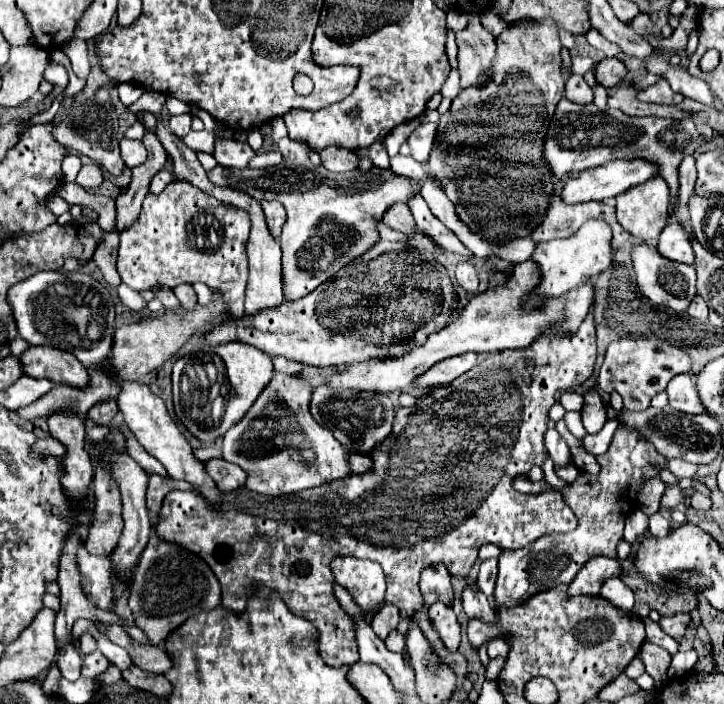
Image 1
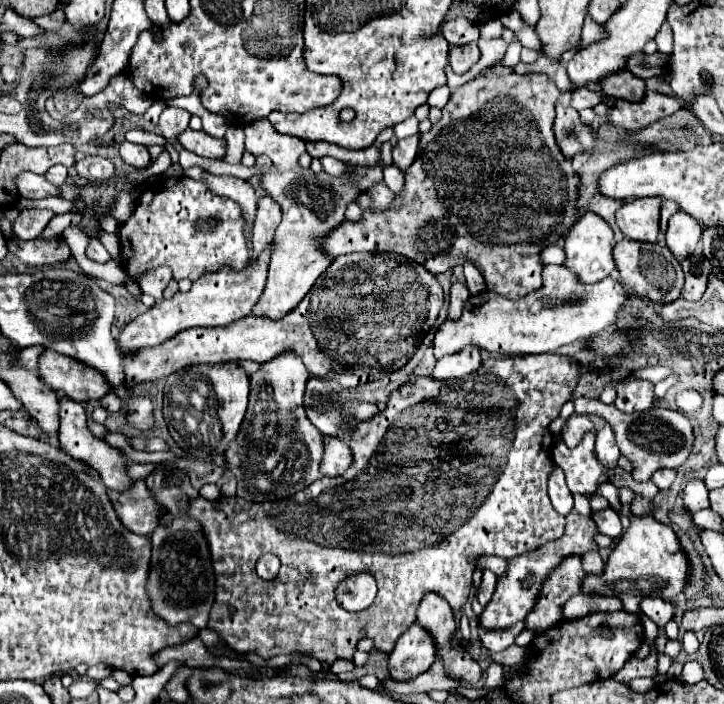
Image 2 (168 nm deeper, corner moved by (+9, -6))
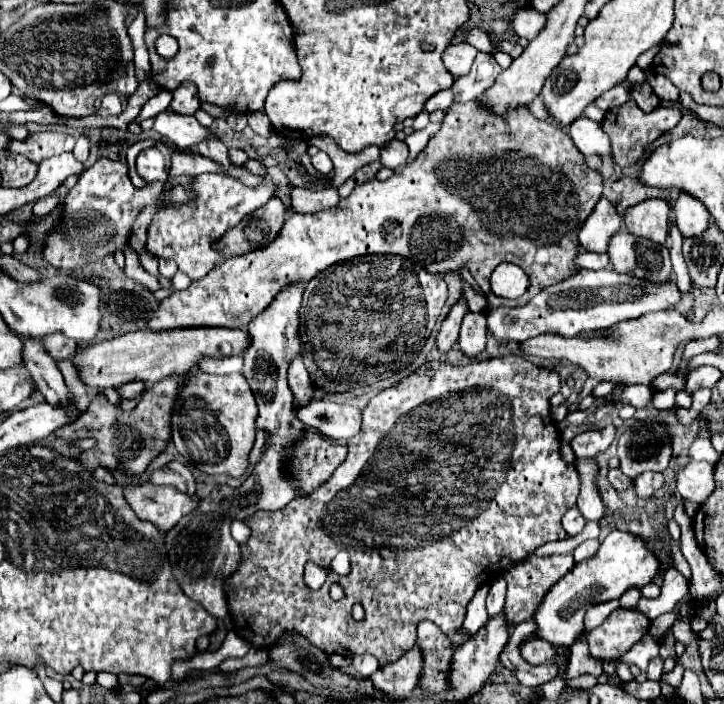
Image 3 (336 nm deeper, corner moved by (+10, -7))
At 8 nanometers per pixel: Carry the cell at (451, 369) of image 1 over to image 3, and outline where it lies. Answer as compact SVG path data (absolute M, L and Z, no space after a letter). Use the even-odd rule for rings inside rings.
M466 311L462 329L460 329L460 339L458 339L458 343L462 345L462 351L468 357L478 357L486 347L486 335L488 335L488 327L486 327L484 313Z

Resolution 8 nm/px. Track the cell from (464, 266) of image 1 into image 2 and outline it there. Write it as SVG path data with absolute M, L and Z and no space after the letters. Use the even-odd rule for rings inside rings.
M465 284L451 286L451 304L449 304L449 318L459 318L465 300L469 298L469 290Z

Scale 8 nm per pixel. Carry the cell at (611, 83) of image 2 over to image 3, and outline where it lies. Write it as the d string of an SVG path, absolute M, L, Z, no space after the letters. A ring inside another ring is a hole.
M642 83L642 85L636 85L632 89L632 99L638 103L638 107L644 111L644 113L650 113L654 111L656 107L662 105L662 99L658 99L658 95L654 95L652 87L648 83Z

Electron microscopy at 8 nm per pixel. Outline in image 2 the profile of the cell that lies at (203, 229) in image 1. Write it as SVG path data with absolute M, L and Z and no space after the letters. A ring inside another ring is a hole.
M161 176L149 184L135 200L133 214L119 226L117 234L121 240L121 268L129 278L143 276L157 266L169 266L175 282L181 278L195 282L203 274L225 266L243 270L249 262L239 206L213 194L205 182L189 178Z

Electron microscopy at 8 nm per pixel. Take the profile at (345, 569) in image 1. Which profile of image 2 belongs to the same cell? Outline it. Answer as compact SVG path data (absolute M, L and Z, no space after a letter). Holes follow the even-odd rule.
M357 572L345 578L335 590L337 604L347 612L365 610L375 600L375 594L377 594L377 582L369 572Z

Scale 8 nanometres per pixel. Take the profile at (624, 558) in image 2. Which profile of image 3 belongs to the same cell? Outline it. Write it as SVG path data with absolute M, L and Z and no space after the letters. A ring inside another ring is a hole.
M612 531L600 545L594 557L580 561L568 571L542 599L540 609L536 609L532 621L536 623L536 639L544 639L548 643L572 645L574 639L584 629L584 613L588 607L618 599L630 587L644 587L658 573L658 559L648 551L646 541L636 539L626 531Z

